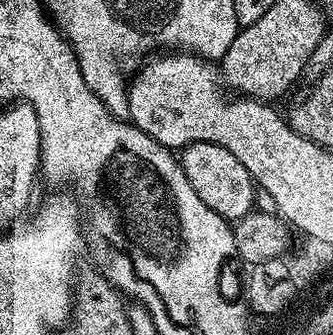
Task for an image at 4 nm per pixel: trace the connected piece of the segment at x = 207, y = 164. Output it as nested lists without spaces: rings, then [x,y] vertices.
[[[204,141],[189,143],[178,154],[178,158],[189,183],[193,183],[193,191],[197,191],[197,199],[201,199],[201,203],[205,203],[209,211],[215,211],[227,222],[234,223],[256,208],[257,186],[254,179],[249,175],[249,171],[245,171],[241,159],[225,151],[225,147]]]

